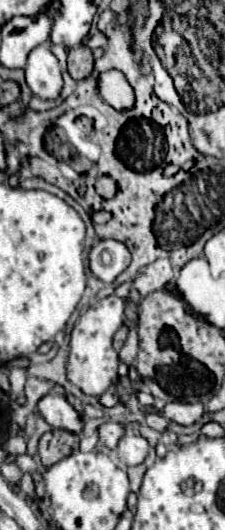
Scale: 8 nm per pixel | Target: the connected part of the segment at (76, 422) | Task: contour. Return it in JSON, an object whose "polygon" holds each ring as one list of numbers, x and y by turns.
{"polygon":[[59,393,43,395,37,403,37,411,55,429,65,429,73,433,81,433,83,429,83,417,67,401,65,395,59,395]]}

